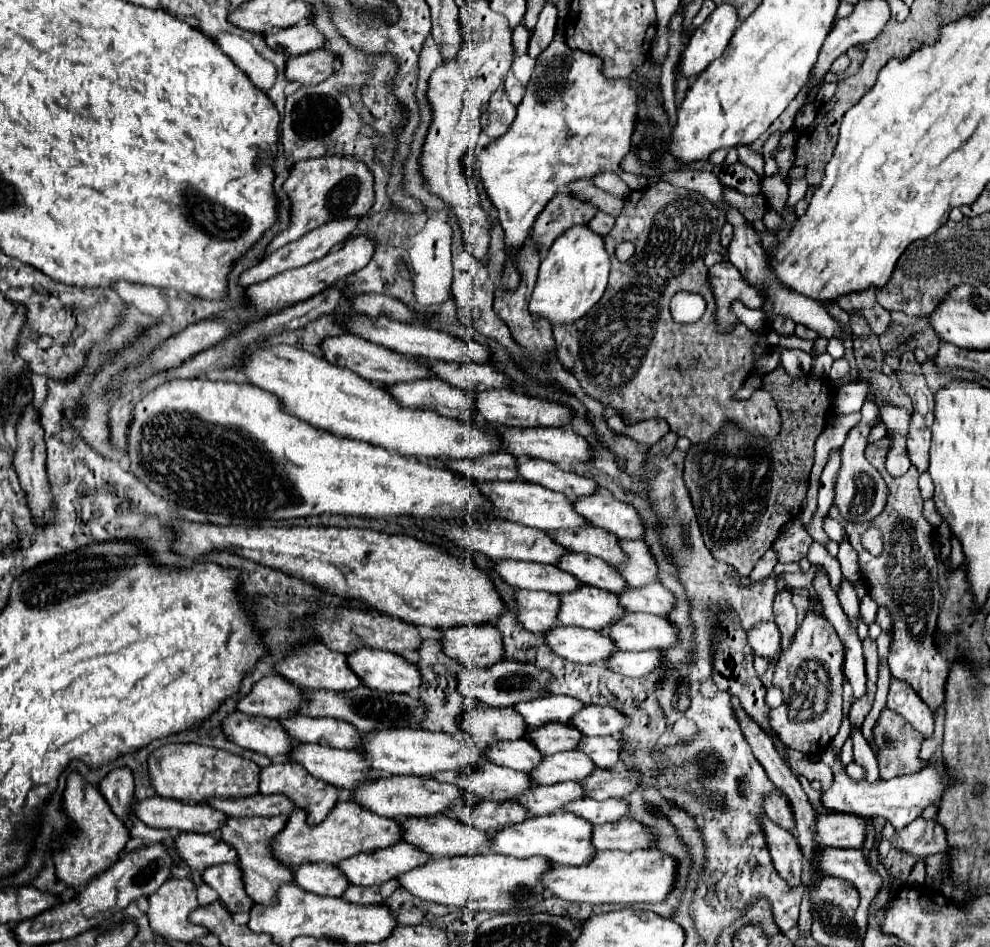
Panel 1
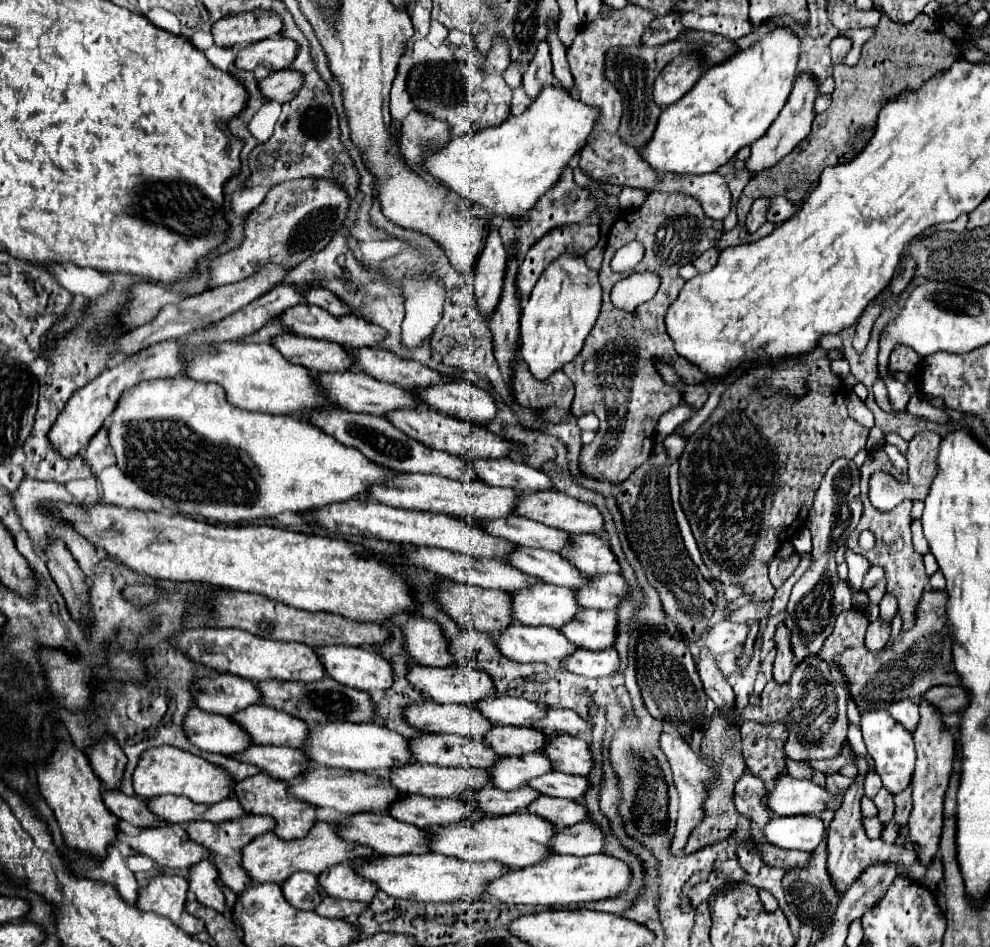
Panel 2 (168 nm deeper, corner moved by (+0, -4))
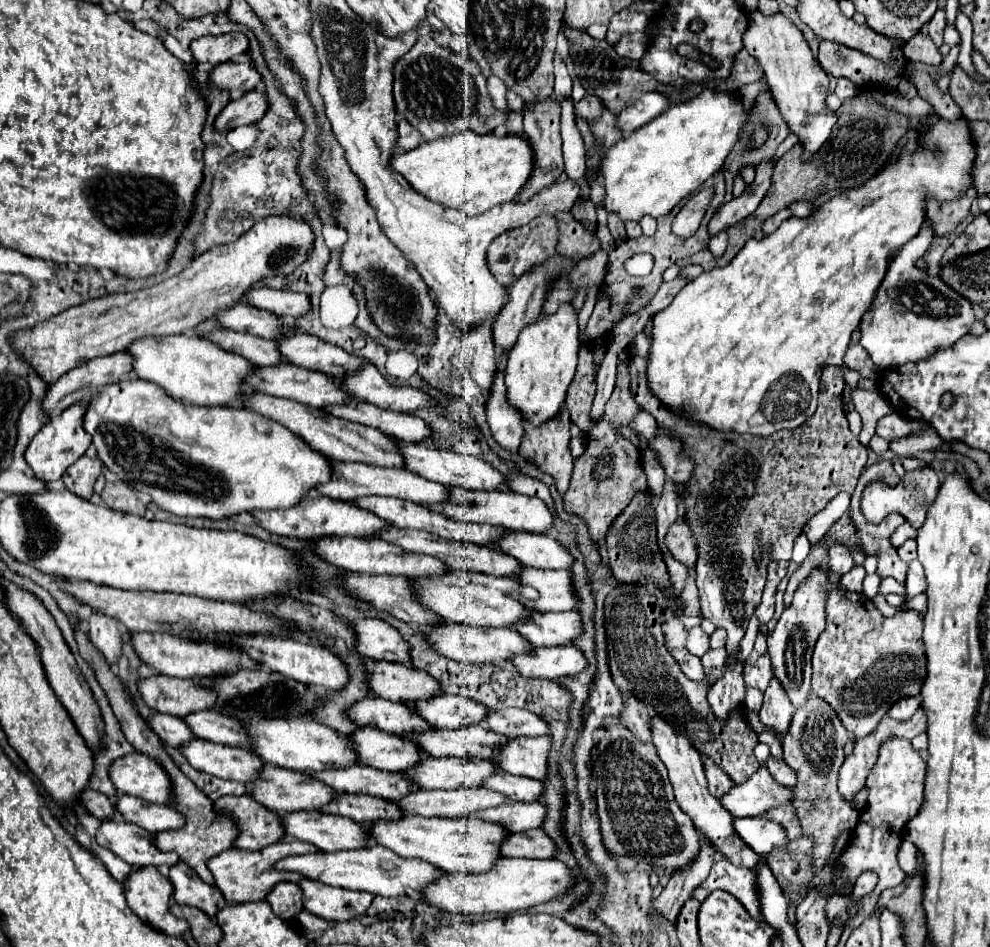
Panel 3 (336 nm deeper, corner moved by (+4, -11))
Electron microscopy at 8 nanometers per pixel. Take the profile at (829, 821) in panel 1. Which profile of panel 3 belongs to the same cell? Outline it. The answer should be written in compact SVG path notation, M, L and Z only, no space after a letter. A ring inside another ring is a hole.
M765 816L735 818L733 830L755 854L769 854L773 848L785 846L783 826L767 820Z

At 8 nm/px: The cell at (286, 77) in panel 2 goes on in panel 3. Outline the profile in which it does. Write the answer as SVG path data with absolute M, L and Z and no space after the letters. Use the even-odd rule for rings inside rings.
M251 90L251 92L245 92L241 98L231 100L215 118L213 128L219 132L225 132L245 124L253 124L253 122L259 122L259 118L263 118L265 112L267 112L265 94Z

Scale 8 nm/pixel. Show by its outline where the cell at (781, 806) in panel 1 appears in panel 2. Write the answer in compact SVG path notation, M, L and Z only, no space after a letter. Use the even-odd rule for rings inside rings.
M745 773L735 783L735 797L733 797L737 811L749 815L751 821L759 829L763 829L763 823L773 819L771 811L767 811L767 807L763 807L763 791L767 791L765 783L759 781L755 775Z

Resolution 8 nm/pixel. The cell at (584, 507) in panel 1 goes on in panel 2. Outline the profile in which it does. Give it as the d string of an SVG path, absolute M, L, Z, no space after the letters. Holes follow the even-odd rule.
M537 491L523 495L519 501L519 515L547 523L549 527L559 527L571 535L599 535L605 531L603 515L595 505L557 491Z

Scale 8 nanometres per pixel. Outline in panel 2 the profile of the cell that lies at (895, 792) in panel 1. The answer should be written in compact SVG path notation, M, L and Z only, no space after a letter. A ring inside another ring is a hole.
M789 775L785 777L779 777L775 781L775 787L769 789L769 795L767 795L767 805L769 809L775 813L775 815L819 815L823 811L839 811L843 803L843 791L839 793L831 793L827 791L825 787L819 787L815 785L813 781L797 781Z

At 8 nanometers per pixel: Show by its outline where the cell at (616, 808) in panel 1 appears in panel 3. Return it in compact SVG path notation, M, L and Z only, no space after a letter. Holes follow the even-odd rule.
M509 802L503 806L479 810L475 814L485 822L499 822L507 826L509 832L523 832L529 828L539 828L545 818L545 808L541 802Z

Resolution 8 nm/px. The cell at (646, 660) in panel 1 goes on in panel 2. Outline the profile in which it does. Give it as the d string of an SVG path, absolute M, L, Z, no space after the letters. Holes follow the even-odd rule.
M581 647L571 657L565 659L565 669L583 677L591 677L591 679L611 677L621 671L621 657L613 649L589 651Z

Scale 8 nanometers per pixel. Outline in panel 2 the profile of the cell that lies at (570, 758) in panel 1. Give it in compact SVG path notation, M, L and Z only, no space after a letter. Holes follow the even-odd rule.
M531 753L521 757L503 757L491 769L491 781L495 787L511 791L519 787L527 787L527 783L539 775L551 773L555 765L543 753Z

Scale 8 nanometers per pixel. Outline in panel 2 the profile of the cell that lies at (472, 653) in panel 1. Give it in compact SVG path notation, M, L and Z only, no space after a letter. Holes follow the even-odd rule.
M409 617L403 623L403 631L405 631L405 651L421 665L427 665L427 667L455 665L455 659L451 659L451 653L447 651L447 643L443 643L443 631L439 631L439 623L435 623L433 619Z

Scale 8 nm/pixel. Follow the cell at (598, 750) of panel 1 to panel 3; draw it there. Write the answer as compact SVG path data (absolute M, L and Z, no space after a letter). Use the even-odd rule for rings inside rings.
M547 736L509 738L507 746L499 750L493 762L499 762L499 766L503 766L503 772L507 774L545 780L549 750L551 750L551 740ZM519 770L527 770L527 772L519 772Z

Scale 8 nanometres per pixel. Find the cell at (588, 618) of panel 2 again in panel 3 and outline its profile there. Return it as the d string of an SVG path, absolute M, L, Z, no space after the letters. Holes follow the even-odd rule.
M535 612L531 622L513 628L523 634L531 646L563 646L579 636L579 620L577 612Z

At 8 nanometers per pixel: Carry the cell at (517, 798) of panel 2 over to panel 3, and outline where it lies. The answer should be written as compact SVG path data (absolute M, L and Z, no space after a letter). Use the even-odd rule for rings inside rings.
M459 788L459 790L415 790L415 794L407 794L407 798L403 798L403 802L395 802L405 814L419 814L425 818L431 816L443 816L443 818L463 818L465 814L475 814L483 808L491 808L491 806L499 806L509 802L507 796L503 794L495 794L491 790L479 788L479 790L467 790L467 788Z

